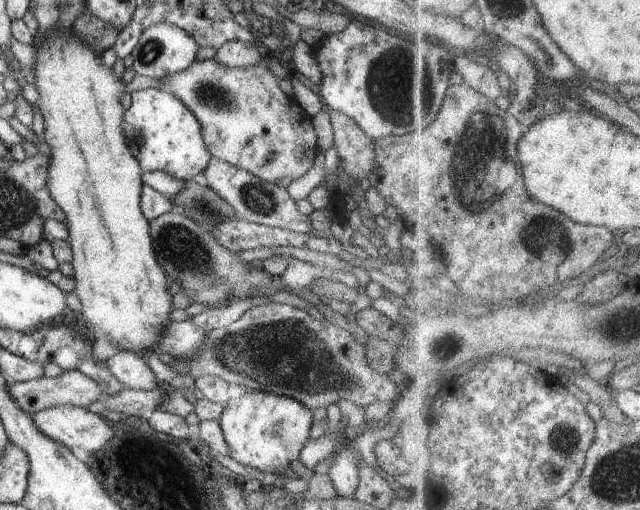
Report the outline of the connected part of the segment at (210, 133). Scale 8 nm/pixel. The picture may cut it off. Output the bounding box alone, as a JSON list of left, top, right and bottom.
[157,57,319,189]

